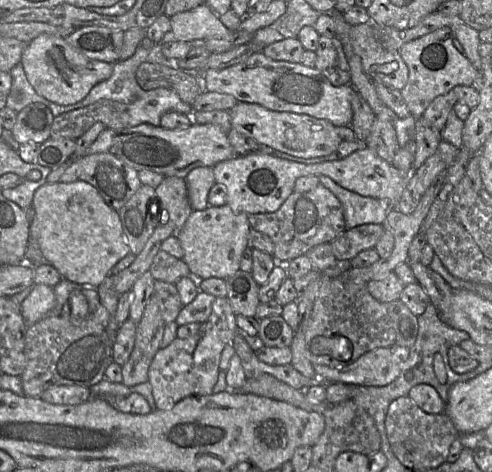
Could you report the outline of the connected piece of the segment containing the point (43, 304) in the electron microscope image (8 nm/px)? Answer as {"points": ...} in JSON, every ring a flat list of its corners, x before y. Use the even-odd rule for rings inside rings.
{"points":[[34,284,30,294,20,304,22,316,28,326,41,320,54,308,56,298,53,287]]}

